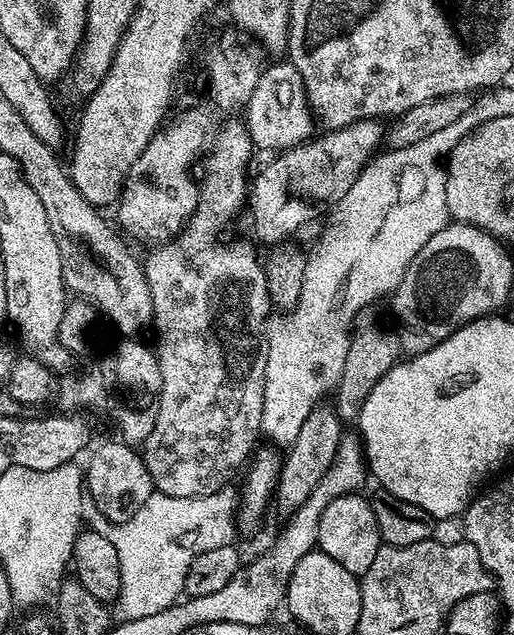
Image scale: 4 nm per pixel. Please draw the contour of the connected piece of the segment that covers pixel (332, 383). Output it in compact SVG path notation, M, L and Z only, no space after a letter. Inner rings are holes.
M489 93L480 94L472 102L472 105L463 113L463 117L459 117L459 121L451 121L451 125L445 126L443 129L431 133L431 137L423 137L423 141L415 141L415 145L407 145L406 147L397 147L386 150L384 153L378 154L370 159L369 164L361 171L361 176L355 181L355 185L351 185L351 189L347 189L347 193L343 193L343 197L332 208L333 216L329 219L329 228L325 231L325 236L321 239L321 244L317 247L317 252L313 256L308 256L305 264L305 276L302 281L302 292L299 293L297 304L288 312L289 320L285 323L285 335L277 335L273 340L268 340L267 350L265 351L265 388L263 389L263 417L261 418L261 429L264 438L274 439L277 443L288 445L295 441L295 437L299 434L299 429L303 426L303 421L307 420L307 415L311 413L318 404L326 397L325 394L332 392L337 386L337 382L341 380L343 373L343 361L347 361L347 349L349 348L349 337L351 328L356 320L357 314L366 310L376 299L392 296L396 291L399 281L403 281L403 277L407 273L407 269L411 265L411 261L419 253L419 249L423 249L423 245L427 245L427 241L431 241L431 237L435 237L435 233L439 233L439 229L443 229L445 224L450 222L451 216L447 209L447 181L445 180L445 168L449 155L455 149L455 145L459 145L459 141L463 141L463 137L467 137L473 130L480 127L481 124L491 121L497 117L497 103L493 103L493 98Z

